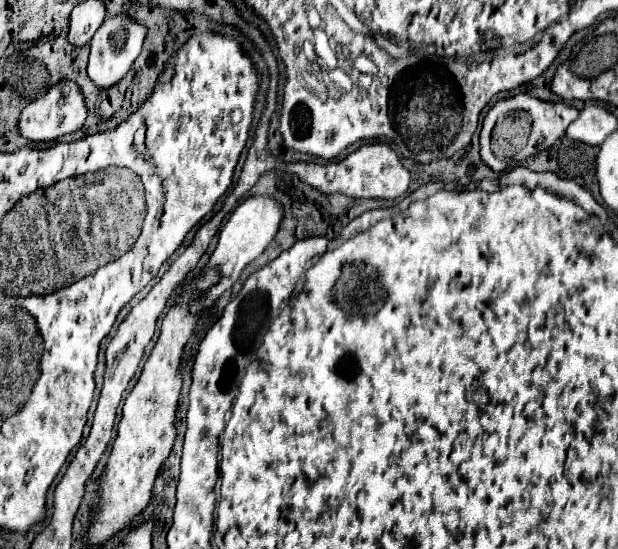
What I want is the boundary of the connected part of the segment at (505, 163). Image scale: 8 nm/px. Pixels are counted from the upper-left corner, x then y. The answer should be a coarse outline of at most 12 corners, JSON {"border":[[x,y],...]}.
{"border":[[528,92],[484,118],[480,156],[494,170],[554,146],[580,110]]}

